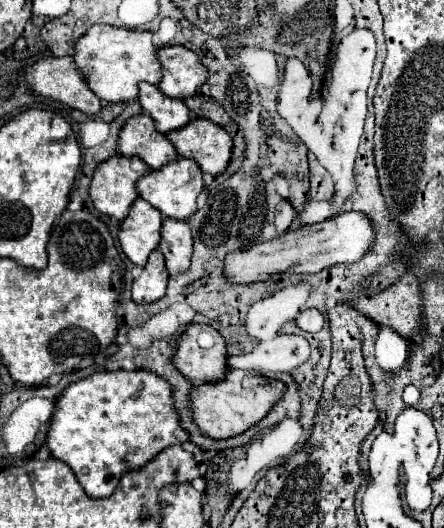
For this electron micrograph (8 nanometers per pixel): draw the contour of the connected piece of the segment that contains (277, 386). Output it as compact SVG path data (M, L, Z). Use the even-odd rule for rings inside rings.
M228 370L226 378L222 382L208 382L208 384L198 386L192 392L194 420L204 434L208 434L216 440L222 440L222 438L232 438L232 436L246 432L250 426L258 424L286 392L284 382L268 380L268 378L260 378L260 376L256 376L256 378L262 384L256 382L252 386L252 382L248 382L248 386L246 386L244 380L248 376L252 376L252 374L244 372L244 370Z

